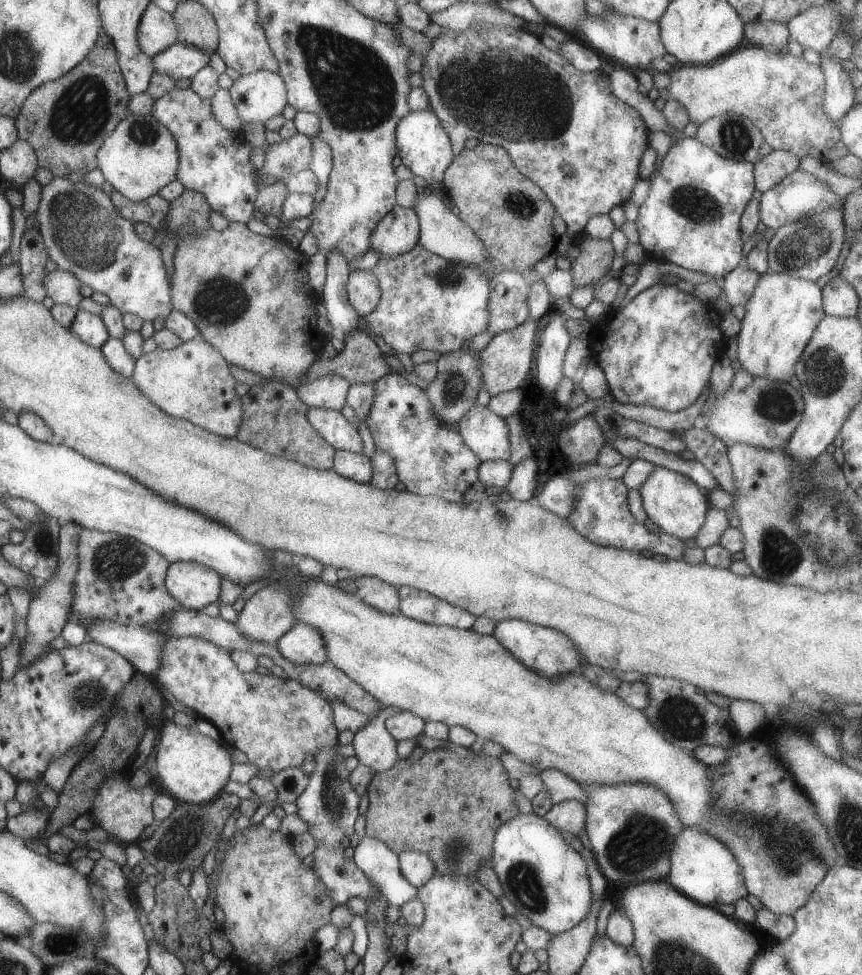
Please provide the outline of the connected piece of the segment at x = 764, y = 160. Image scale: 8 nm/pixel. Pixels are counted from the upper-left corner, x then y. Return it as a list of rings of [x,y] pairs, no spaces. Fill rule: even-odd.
[[[775,150],[762,157],[754,166],[755,188],[765,193],[780,184],[782,180],[800,166],[800,158],[786,152]]]

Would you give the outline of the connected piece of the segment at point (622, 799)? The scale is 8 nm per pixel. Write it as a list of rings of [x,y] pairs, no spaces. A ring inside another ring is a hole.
[[[644,782],[612,786],[582,783],[586,792],[585,830],[600,872],[610,882],[627,887],[640,882],[667,880],[670,852],[684,824],[662,788]]]

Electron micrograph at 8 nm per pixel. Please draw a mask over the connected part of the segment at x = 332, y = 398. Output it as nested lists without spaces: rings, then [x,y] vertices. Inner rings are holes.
[[[328,374],[318,380],[300,382],[295,389],[306,406],[324,407],[341,412],[348,404],[346,394],[350,386],[351,382],[341,376]]]

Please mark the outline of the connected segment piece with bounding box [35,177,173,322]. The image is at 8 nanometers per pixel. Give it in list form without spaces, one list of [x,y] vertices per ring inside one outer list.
[[[54,177],[42,187],[40,206],[35,218],[39,223],[40,234],[46,246],[48,256],[60,269],[71,272],[81,282],[90,286],[93,292],[102,292],[110,299],[109,304],[115,306],[121,313],[137,314],[142,320],[153,322],[160,317],[168,318],[172,312],[171,284],[166,274],[161,249],[144,242],[136,236],[134,225],[122,216],[118,216],[111,197],[102,190],[101,186],[94,186],[88,182],[73,182],[68,177]]]

